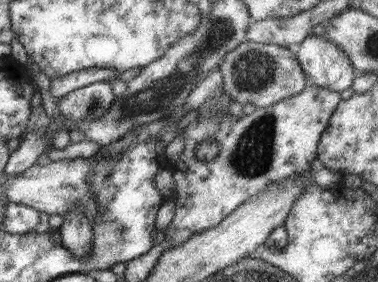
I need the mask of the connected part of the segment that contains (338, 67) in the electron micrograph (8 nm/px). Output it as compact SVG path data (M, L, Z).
M309 35L301 42L296 58L309 79L310 85L329 88L333 92L341 93L343 90L347 90L358 74L347 54L335 42L327 40L323 35Z

